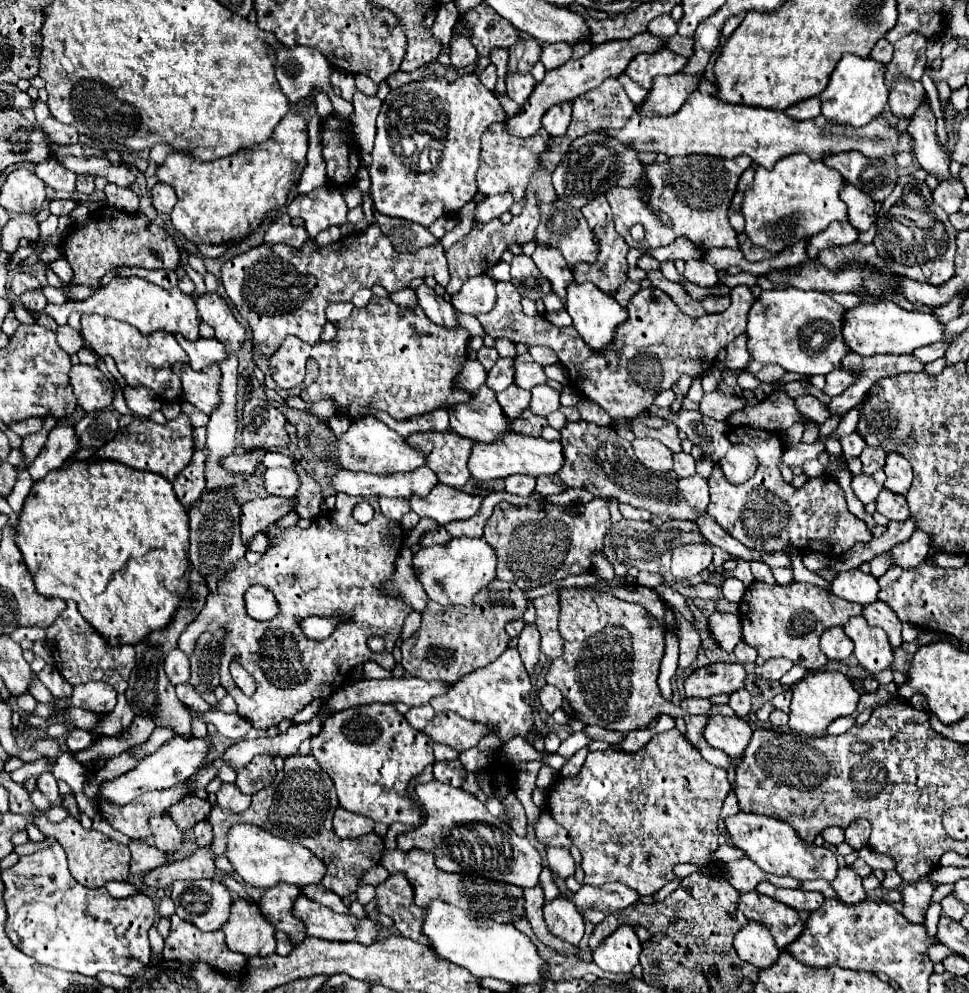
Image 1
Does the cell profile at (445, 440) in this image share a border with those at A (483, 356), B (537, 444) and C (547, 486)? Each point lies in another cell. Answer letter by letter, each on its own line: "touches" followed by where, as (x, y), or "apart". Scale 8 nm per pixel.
A: apart
B: touches (468, 460)
C: apart

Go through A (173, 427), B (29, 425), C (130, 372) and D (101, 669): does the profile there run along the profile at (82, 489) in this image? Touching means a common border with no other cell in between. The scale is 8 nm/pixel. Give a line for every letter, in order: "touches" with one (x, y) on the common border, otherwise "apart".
A: touches (134, 467)
B: apart
C: apart
D: touches (95, 629)

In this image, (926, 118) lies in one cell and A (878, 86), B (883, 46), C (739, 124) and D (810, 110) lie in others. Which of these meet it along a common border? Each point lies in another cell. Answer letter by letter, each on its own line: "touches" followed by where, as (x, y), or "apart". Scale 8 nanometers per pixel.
A: apart
B: apart
C: touches (912, 139)
D: apart

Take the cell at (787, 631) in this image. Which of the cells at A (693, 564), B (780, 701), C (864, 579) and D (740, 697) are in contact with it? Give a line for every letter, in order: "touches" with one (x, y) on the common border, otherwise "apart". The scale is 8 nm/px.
A: apart
B: apart
C: touches (845, 599)
D: apart

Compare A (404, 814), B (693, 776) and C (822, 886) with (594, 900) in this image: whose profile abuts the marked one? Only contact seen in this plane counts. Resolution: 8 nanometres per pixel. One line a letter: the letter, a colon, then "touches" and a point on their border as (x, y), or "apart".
A: apart
B: touches (615, 882)
C: apart

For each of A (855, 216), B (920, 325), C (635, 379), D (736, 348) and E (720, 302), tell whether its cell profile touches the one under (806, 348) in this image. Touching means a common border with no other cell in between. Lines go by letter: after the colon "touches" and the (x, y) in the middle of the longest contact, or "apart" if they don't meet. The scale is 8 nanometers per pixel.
A: apart
B: touches (841, 332)
C: touches (748, 314)
D: touches (747, 346)
E: apart

